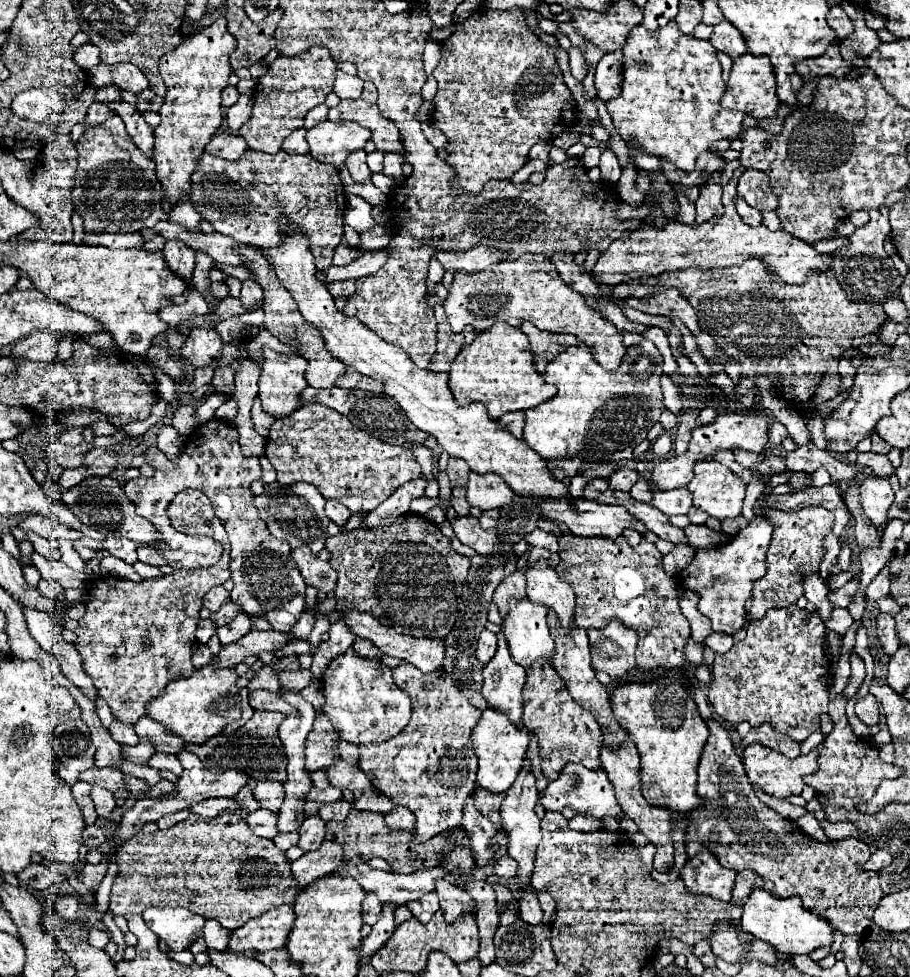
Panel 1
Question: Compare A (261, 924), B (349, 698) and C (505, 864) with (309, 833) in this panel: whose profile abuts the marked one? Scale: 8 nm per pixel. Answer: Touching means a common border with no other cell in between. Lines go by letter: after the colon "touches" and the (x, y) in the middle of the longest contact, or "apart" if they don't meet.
A: apart
B: apart
C: apart

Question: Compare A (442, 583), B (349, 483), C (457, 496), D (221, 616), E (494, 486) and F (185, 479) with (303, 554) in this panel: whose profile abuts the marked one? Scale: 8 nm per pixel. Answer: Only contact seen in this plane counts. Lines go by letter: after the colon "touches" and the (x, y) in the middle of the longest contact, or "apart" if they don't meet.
A: touches (335, 573)
B: apart
C: apart
D: apart
E: apart
F: touches (297, 568)

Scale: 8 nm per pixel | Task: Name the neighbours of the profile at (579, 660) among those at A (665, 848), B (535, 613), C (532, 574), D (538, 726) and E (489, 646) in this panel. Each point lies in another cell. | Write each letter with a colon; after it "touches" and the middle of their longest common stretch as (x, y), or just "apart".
A: touches (614, 747)
B: touches (550, 634)
C: touches (560, 621)
D: touches (564, 683)
E: apart

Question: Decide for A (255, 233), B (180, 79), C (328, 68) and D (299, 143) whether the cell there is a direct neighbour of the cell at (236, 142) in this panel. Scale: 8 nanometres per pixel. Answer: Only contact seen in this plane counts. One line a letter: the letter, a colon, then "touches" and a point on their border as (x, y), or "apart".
A: touches (225, 158)
B: touches (209, 140)
C: touches (243, 138)
D: apart

